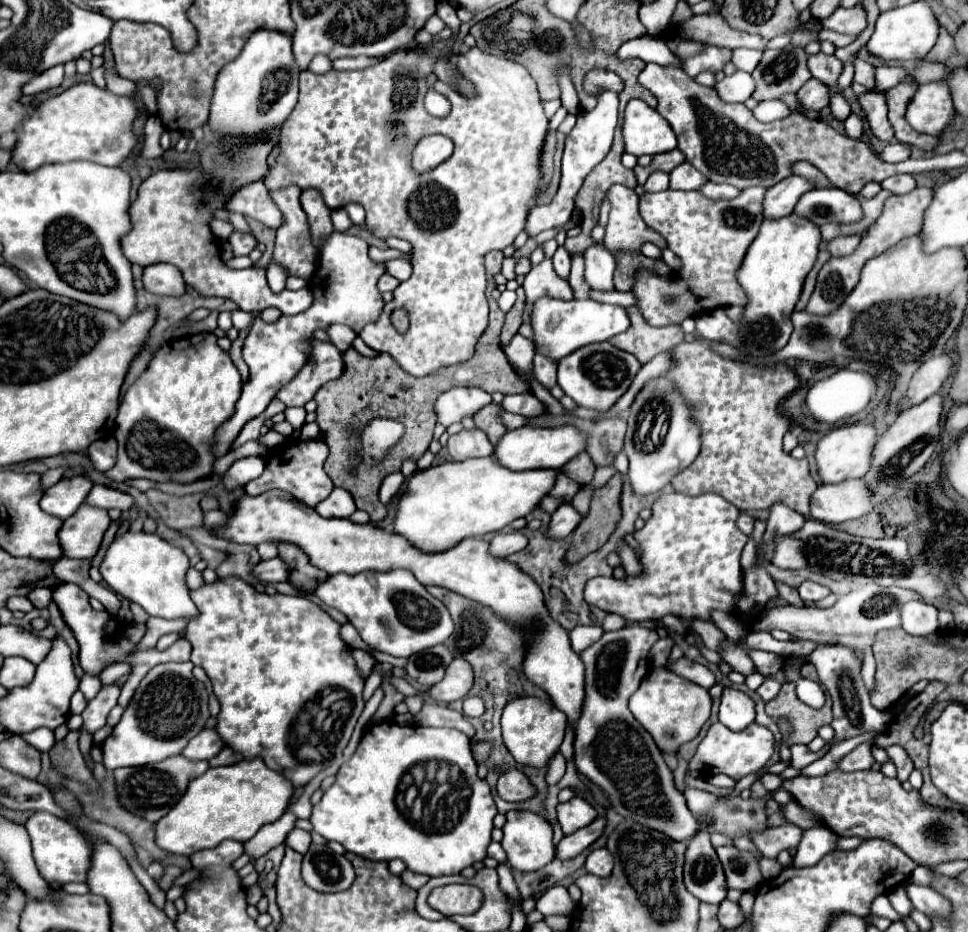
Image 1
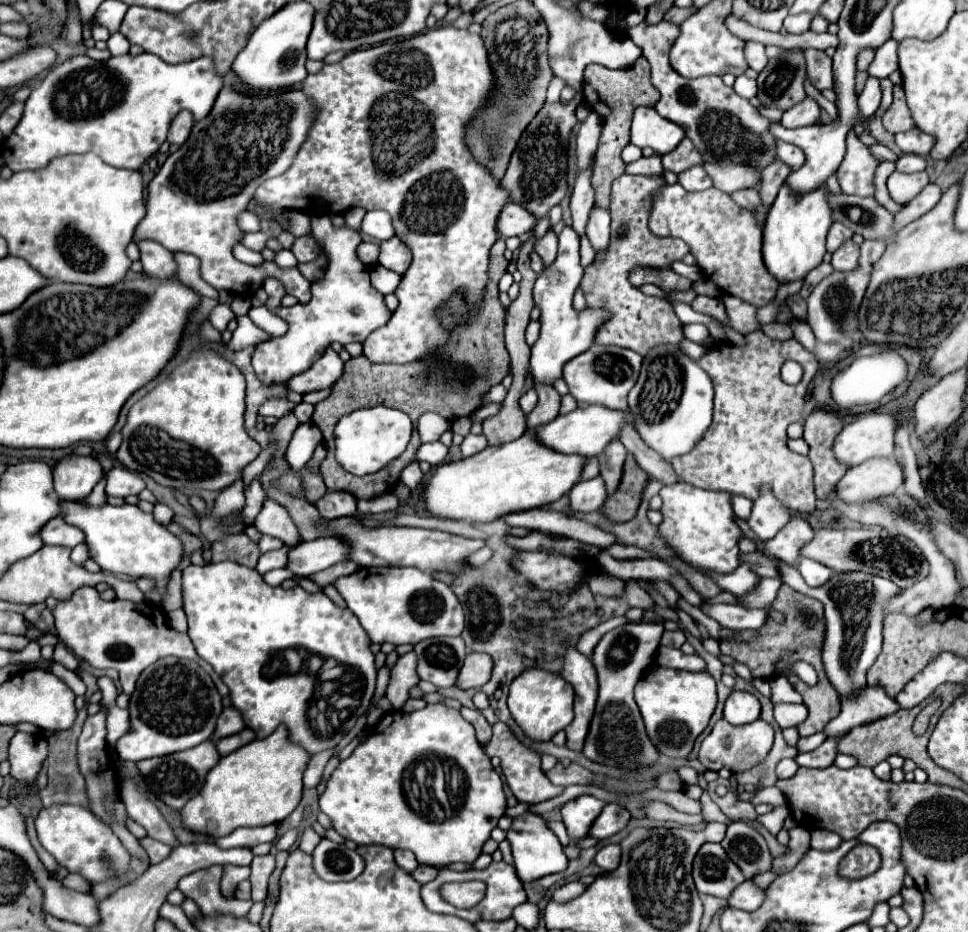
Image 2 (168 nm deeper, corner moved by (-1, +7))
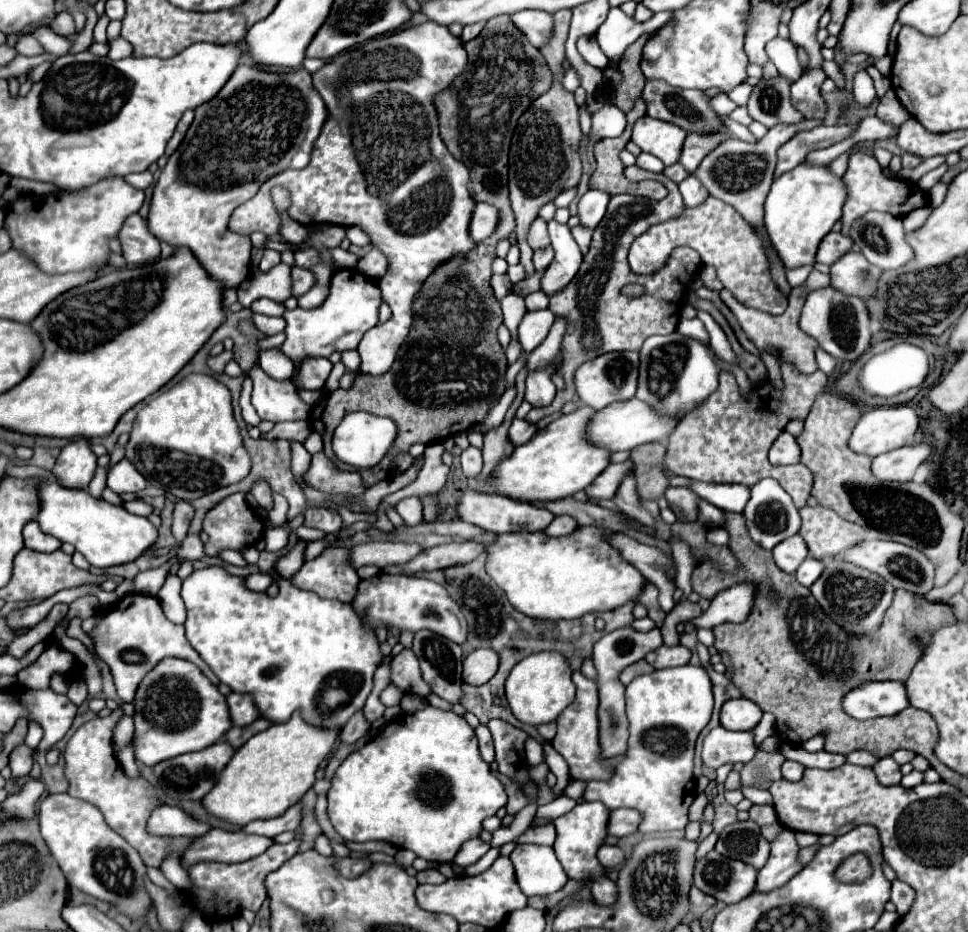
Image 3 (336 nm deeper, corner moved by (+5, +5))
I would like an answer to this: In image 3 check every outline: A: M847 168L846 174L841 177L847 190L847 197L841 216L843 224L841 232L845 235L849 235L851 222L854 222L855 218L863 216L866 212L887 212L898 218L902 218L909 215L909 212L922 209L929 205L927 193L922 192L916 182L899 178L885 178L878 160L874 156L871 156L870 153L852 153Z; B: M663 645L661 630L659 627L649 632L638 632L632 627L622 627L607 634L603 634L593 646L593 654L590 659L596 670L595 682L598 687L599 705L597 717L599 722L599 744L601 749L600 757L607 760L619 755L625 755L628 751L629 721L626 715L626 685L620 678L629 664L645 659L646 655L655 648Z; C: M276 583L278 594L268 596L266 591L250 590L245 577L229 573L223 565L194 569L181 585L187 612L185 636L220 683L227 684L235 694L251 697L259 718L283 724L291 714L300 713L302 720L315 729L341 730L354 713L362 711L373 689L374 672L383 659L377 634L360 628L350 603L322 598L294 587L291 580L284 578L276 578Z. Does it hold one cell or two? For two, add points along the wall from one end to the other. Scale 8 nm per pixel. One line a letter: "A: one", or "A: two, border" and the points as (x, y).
A: one
B: one
C: one

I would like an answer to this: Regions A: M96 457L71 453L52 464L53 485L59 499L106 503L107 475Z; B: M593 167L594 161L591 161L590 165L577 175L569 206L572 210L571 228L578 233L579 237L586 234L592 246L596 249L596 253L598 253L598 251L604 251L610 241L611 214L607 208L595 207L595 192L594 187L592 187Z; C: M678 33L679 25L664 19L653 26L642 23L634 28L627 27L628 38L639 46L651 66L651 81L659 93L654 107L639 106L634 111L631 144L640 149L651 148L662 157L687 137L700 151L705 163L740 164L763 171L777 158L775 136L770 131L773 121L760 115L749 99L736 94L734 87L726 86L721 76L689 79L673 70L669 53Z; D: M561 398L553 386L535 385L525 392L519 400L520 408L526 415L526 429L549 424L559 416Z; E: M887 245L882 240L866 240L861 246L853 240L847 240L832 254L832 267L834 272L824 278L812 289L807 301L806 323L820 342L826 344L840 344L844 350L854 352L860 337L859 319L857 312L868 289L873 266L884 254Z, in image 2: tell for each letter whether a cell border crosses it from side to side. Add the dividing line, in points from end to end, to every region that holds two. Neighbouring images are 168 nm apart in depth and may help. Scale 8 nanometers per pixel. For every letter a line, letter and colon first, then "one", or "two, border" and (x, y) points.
A: two, border (105, 474), (95, 484), (85, 499)
B: two, border (594, 206), (587, 217), (585, 233)
C: two, border (653, 108), (669, 121), (674, 121), (684, 131), (686, 136)
D: two, border (534, 386), (537, 393), (537, 401), (527, 415)
E: two, border (861, 246), (858, 263), (854, 268), (849, 271), (835, 271)

